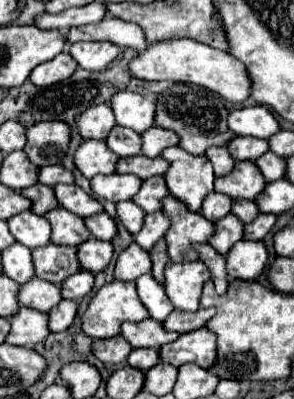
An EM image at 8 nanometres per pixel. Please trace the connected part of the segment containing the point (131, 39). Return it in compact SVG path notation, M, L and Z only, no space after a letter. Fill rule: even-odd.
M105 16L97 24L85 24L71 28L67 32L69 42L79 42L79 40L107 40L113 42L121 48L133 48L137 52L143 52L149 48L149 42L145 40L143 30L137 24L125 22L115 16Z

